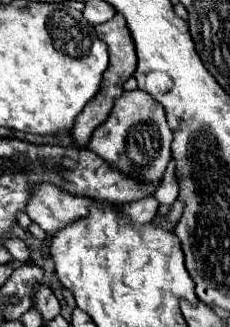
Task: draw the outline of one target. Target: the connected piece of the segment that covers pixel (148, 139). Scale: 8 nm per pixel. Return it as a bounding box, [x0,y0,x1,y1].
[89,89,173,183]

